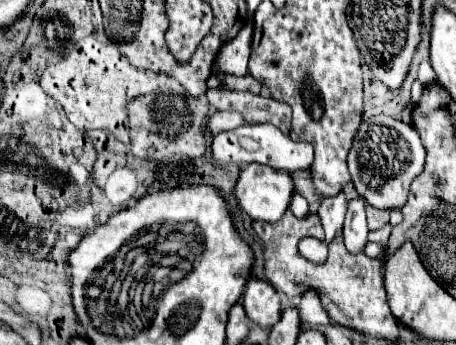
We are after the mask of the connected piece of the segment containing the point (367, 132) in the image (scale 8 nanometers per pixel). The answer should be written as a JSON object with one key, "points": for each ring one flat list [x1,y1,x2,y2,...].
{"points":[[375,115,361,123,349,151,349,173,357,193,375,209,401,209,407,203,411,181,423,171,425,147,415,127,389,117]]}

